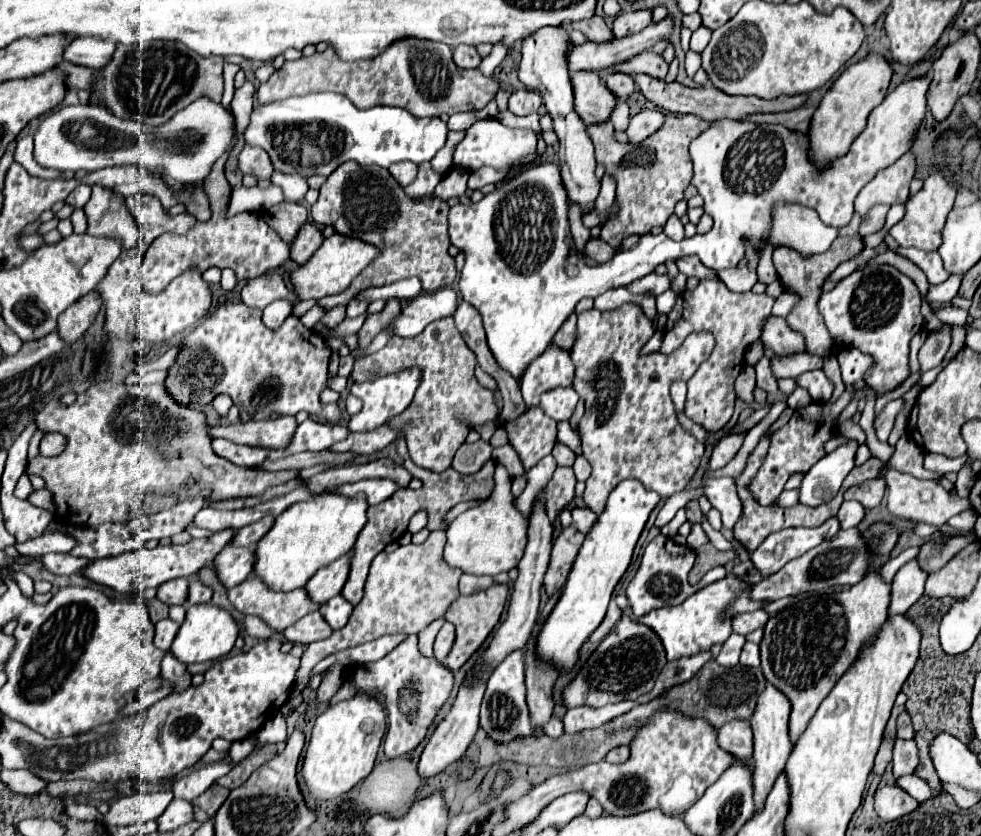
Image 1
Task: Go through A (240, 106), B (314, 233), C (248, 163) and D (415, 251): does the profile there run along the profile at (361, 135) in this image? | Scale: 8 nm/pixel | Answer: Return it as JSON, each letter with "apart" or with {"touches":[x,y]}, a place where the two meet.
{"A":{"touches":[248,124]},"B":"apart","C":{"touches":[265,151]},"D":{"touches":[359,165]}}

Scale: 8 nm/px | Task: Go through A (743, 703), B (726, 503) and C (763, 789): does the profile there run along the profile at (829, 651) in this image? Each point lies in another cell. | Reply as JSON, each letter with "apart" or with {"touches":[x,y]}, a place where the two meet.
{"A":{"touches":[763,674]},"B":"apart","C":{"touches":[790,707]}}

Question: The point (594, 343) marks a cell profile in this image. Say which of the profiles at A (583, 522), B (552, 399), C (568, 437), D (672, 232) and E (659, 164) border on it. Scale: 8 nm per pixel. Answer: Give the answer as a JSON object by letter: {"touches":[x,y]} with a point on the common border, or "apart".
{"A":{"touches":[591,510]},"B":{"touches":[575,391]},"C":{"touches":[581,444]},"D":"apart","E":"apart"}

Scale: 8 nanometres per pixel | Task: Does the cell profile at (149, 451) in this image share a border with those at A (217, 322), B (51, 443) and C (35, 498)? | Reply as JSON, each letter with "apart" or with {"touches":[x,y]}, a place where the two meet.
{"A":{"touches":[177,400]},"B":{"touches":[65,443]},"C":{"touches":[53,498]}}

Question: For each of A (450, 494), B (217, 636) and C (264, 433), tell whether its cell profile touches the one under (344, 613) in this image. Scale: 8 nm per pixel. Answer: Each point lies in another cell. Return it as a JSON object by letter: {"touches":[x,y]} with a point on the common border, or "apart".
{"A":{"touches":[347,599]},"B":"apart","C":"apart"}

